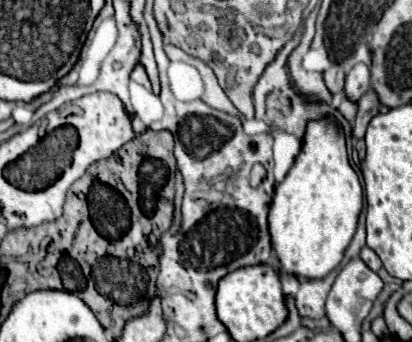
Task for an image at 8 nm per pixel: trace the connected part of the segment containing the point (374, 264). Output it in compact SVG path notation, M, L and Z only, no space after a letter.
M364 246L362 248L362 252L360 252L360 260L370 268L370 270L374 270L374 272L378 272L380 268L382 268L382 264L380 264L380 258L368 248L368 246Z

